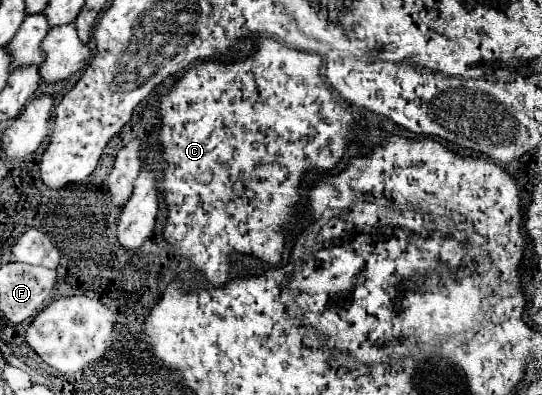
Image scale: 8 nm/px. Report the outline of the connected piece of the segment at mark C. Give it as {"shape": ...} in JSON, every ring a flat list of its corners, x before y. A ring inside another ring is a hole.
{"shape":[[262,37,256,45,256,51,244,61,238,61,238,63,232,63,232,65,200,63,200,65,192,67,174,85,174,89,166,97,162,97,162,101,160,101,162,161,168,163,166,175,164,175,164,199,168,203,168,221,166,221,166,227,164,227,164,235,166,235,166,241,172,243,174,249,178,249,180,255,190,257,194,267,200,269,206,275,206,279,214,285,222,285,228,279,228,263,232,261,230,259,232,253,248,253,248,255,254,255,254,257,258,257,258,259,262,259,270,265,276,265,280,261,282,247,284,247,284,237,286,237,284,225,290,221,290,217,298,215,296,205,300,203,298,183,300,183,302,171,306,171,306,169,320,169,320,171,332,169,334,163,338,163,342,159,344,147,352,139,350,129,352,129,354,117,346,109,340,107,336,97,332,97,332,93,328,91,328,87,326,87,326,83,320,75,320,67,322,67,322,57,320,55,296,51,296,49,290,49,290,47,282,45,276,39],[248,191,254,193,254,201,244,199,244,193,248,193]]}

